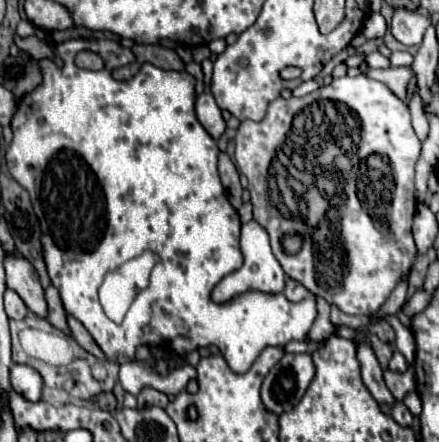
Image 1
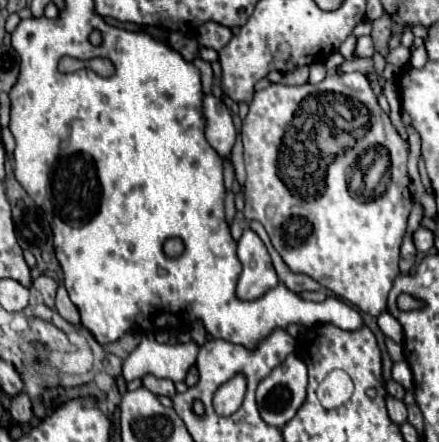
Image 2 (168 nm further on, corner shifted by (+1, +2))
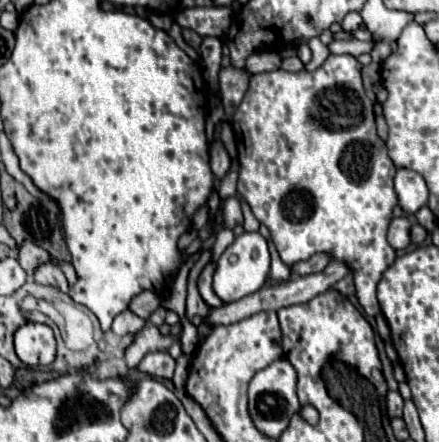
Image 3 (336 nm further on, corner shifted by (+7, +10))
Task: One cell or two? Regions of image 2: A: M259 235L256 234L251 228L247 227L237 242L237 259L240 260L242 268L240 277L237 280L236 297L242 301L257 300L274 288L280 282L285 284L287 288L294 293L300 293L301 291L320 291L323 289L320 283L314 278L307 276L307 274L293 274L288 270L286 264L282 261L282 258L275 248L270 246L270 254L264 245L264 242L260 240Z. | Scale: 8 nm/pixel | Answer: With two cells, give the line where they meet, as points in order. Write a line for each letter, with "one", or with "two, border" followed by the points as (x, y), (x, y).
A: two, border (270, 254), (272, 266), (280, 281)

